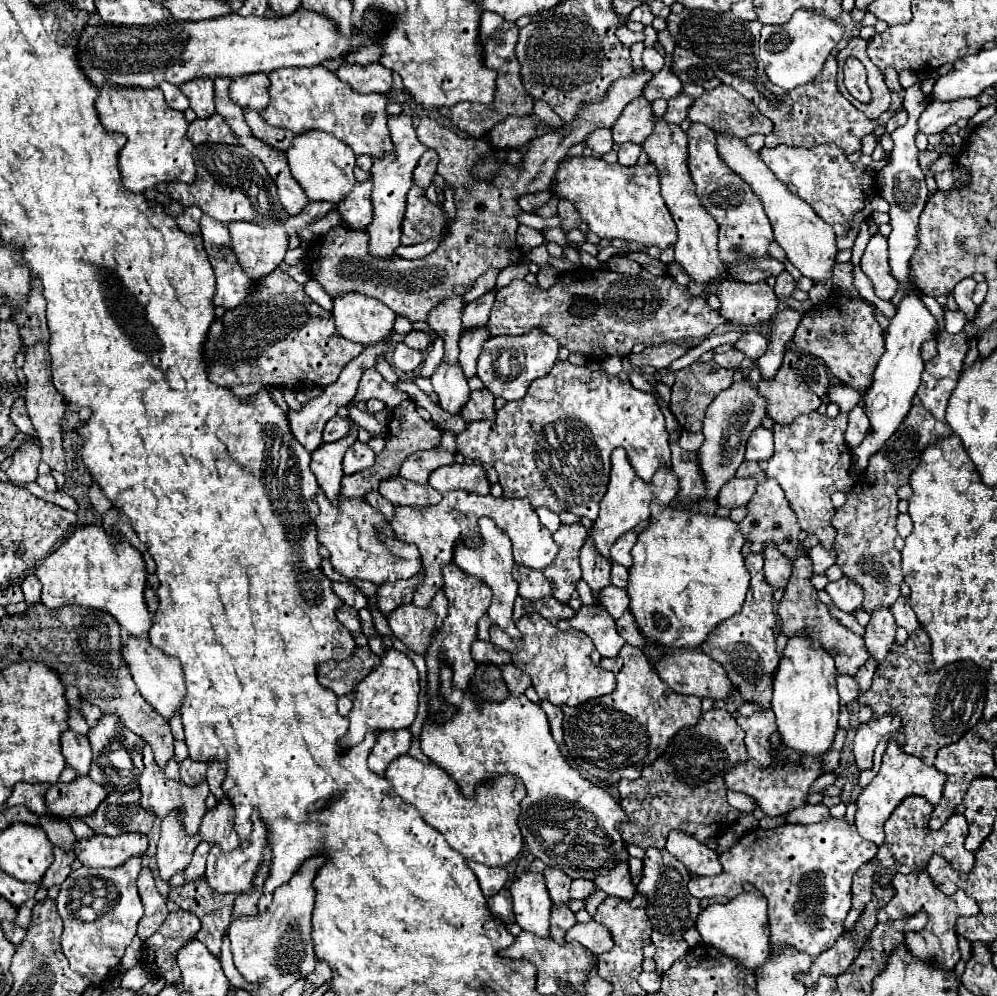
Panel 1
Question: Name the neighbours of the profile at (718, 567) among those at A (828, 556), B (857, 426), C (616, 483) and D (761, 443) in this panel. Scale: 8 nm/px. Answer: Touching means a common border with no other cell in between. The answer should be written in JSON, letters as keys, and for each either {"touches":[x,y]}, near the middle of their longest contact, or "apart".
{"A":"apart","B":"apart","C":{"touches":[659,503]},"D":"apart"}

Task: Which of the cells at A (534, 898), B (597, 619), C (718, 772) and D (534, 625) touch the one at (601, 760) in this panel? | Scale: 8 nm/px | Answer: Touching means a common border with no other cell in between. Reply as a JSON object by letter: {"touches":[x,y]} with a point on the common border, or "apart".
{"A":"apart","B":{"touches":[608,657]},"C":{"touches":[661,752]},"D":{"touches":[603,694]}}

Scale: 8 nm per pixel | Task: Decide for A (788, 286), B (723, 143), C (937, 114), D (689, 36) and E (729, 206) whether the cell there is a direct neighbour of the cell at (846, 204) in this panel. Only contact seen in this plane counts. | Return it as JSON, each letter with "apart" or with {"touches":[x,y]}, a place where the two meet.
{"A":"apart","B":{"touches":[821,219]},"C":"apart","D":{"touches":[808,147]},"E":"apart"}

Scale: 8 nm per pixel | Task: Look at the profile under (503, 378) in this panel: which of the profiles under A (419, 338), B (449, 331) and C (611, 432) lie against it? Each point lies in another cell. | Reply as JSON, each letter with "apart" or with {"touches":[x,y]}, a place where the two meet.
{"A":"apart","B":"apart","C":{"touches":[532,381]}}

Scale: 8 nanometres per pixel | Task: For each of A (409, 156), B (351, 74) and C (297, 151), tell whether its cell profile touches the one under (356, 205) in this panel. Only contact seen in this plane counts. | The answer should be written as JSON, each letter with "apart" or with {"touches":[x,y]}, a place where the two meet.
{"A":{"touches":[371,203]},"B":"apart","C":{"touches":[347,194]}}

